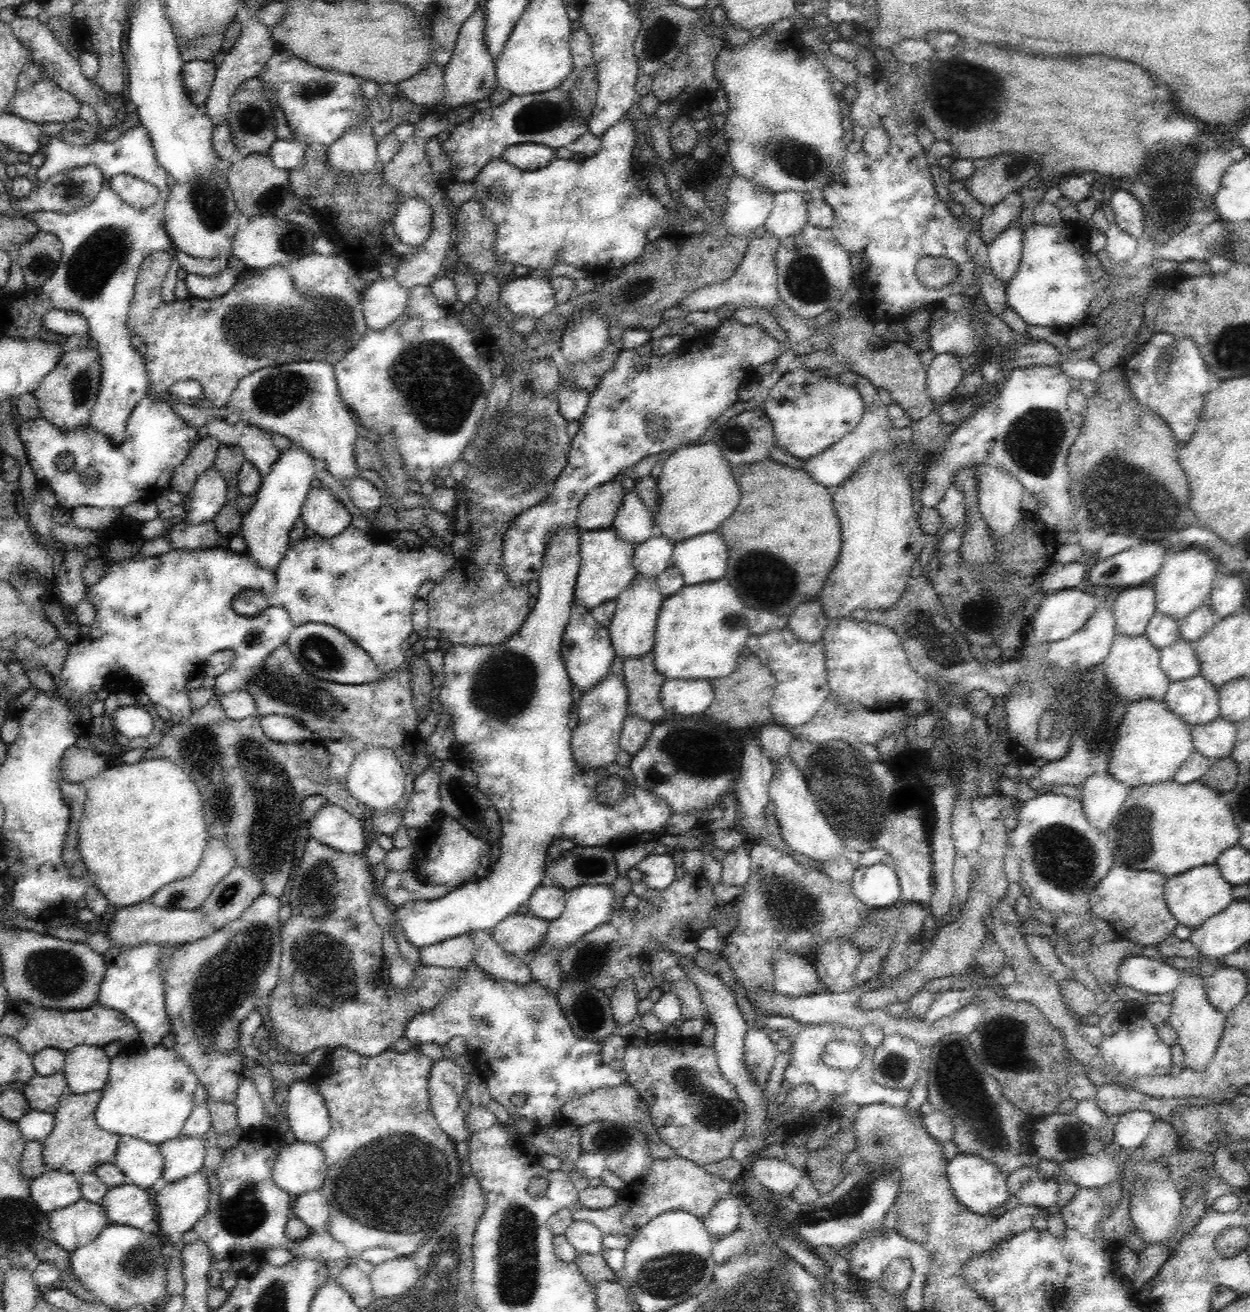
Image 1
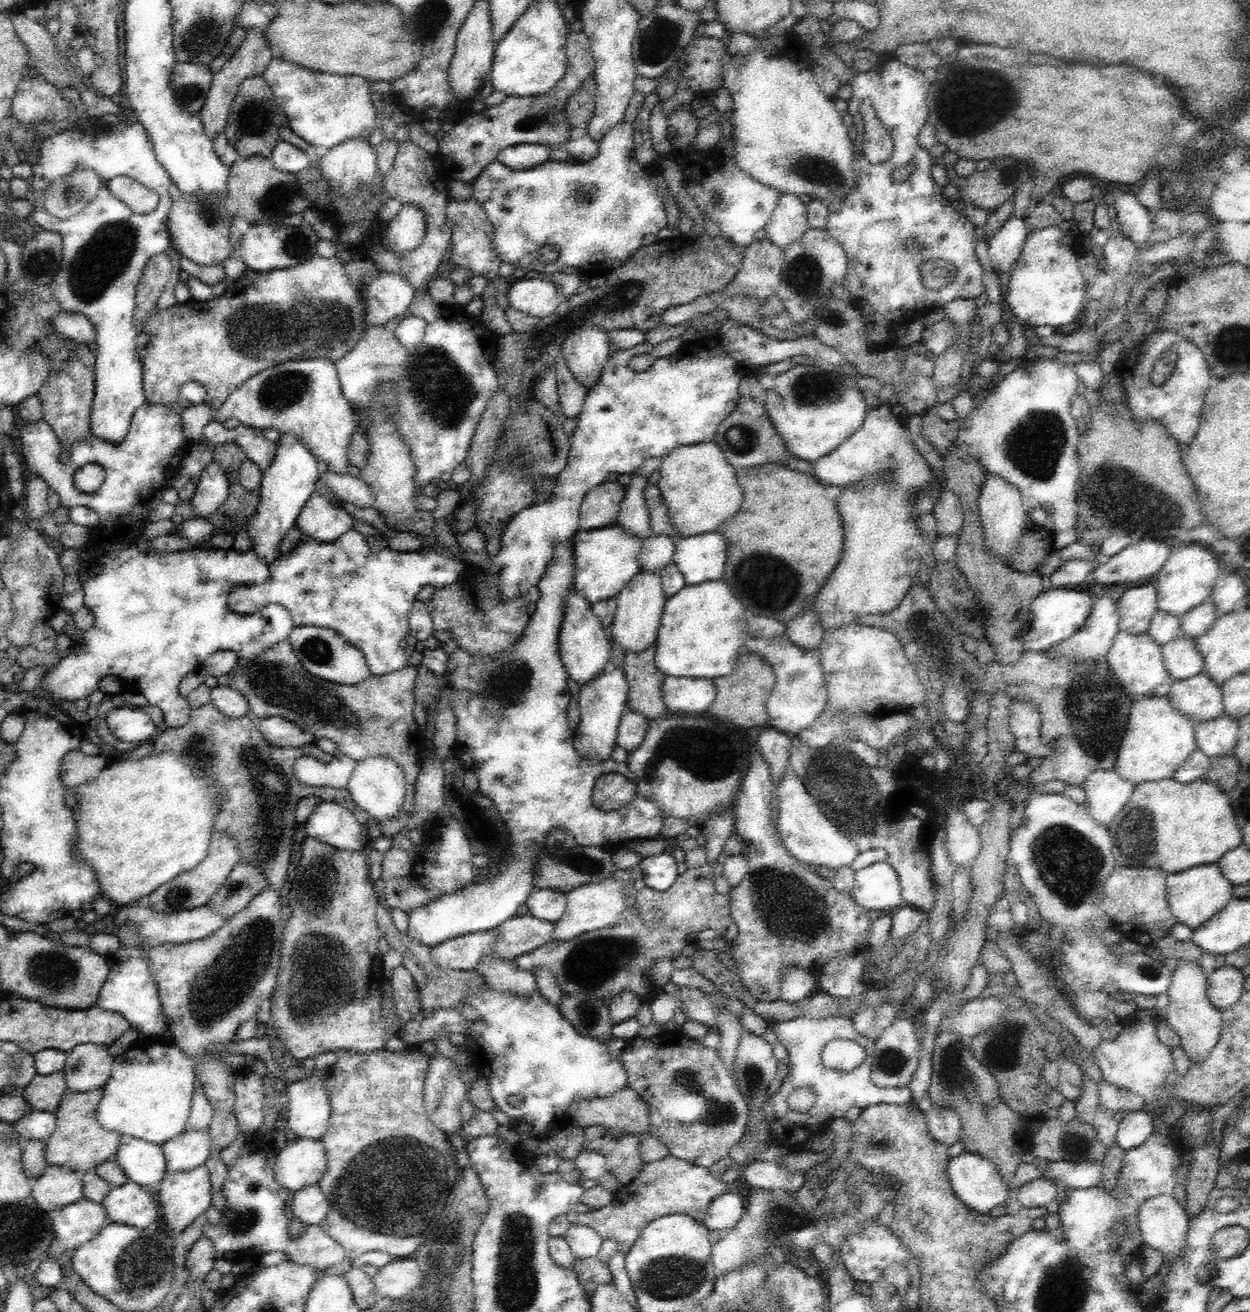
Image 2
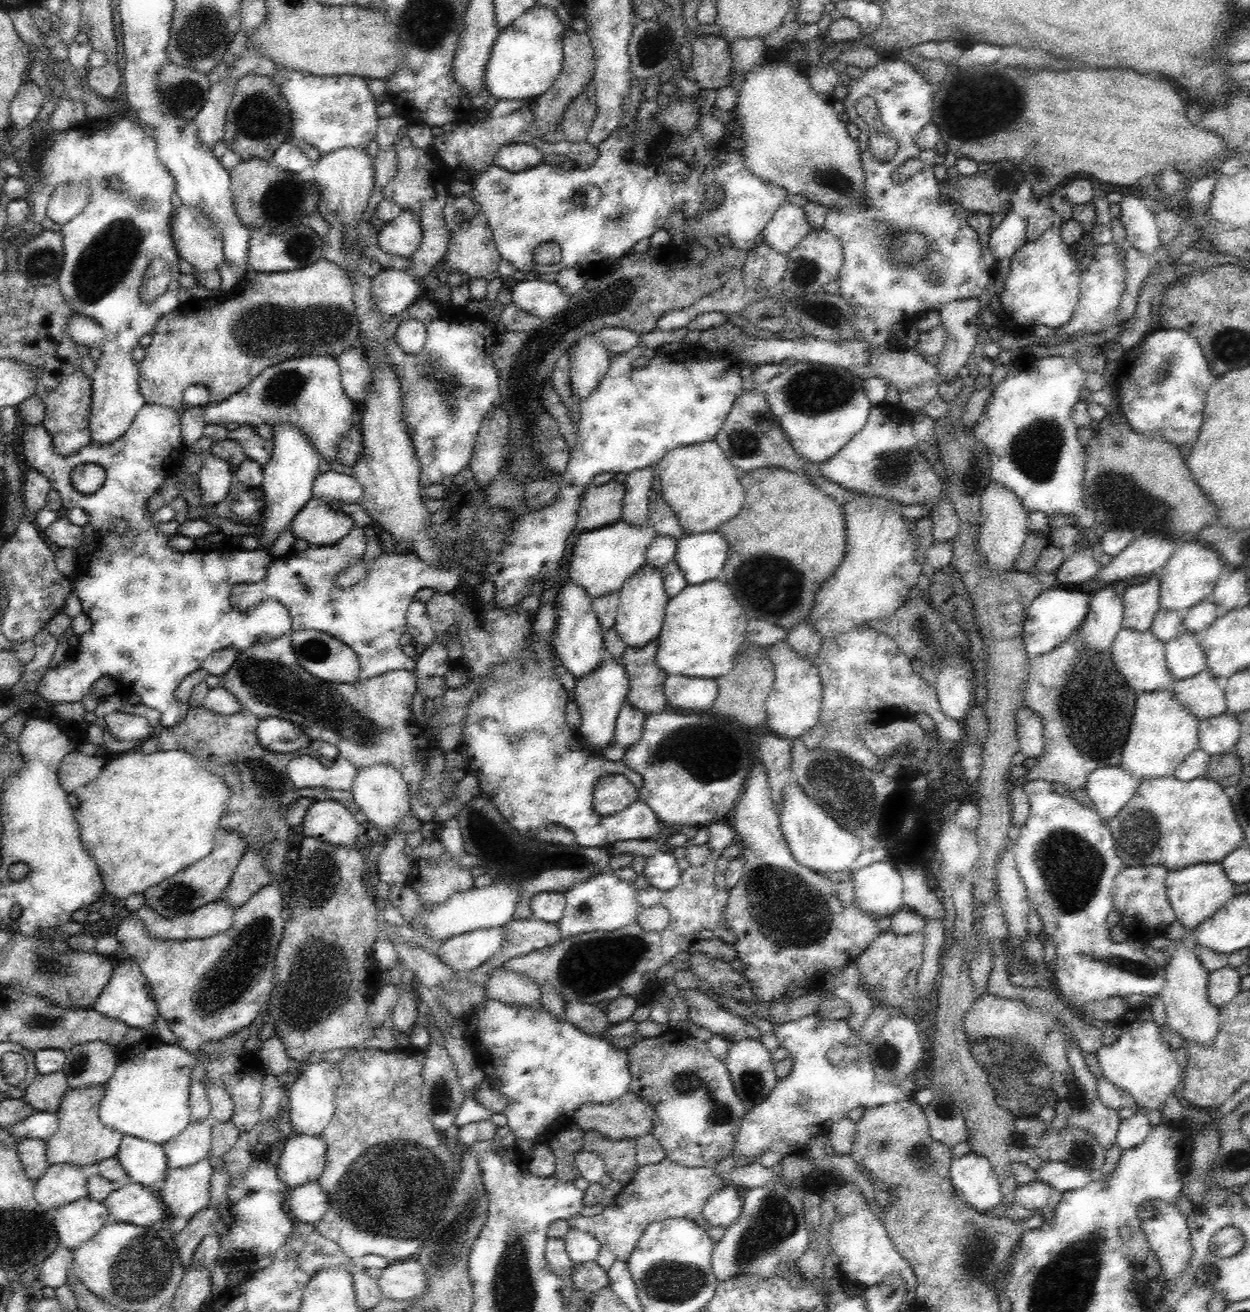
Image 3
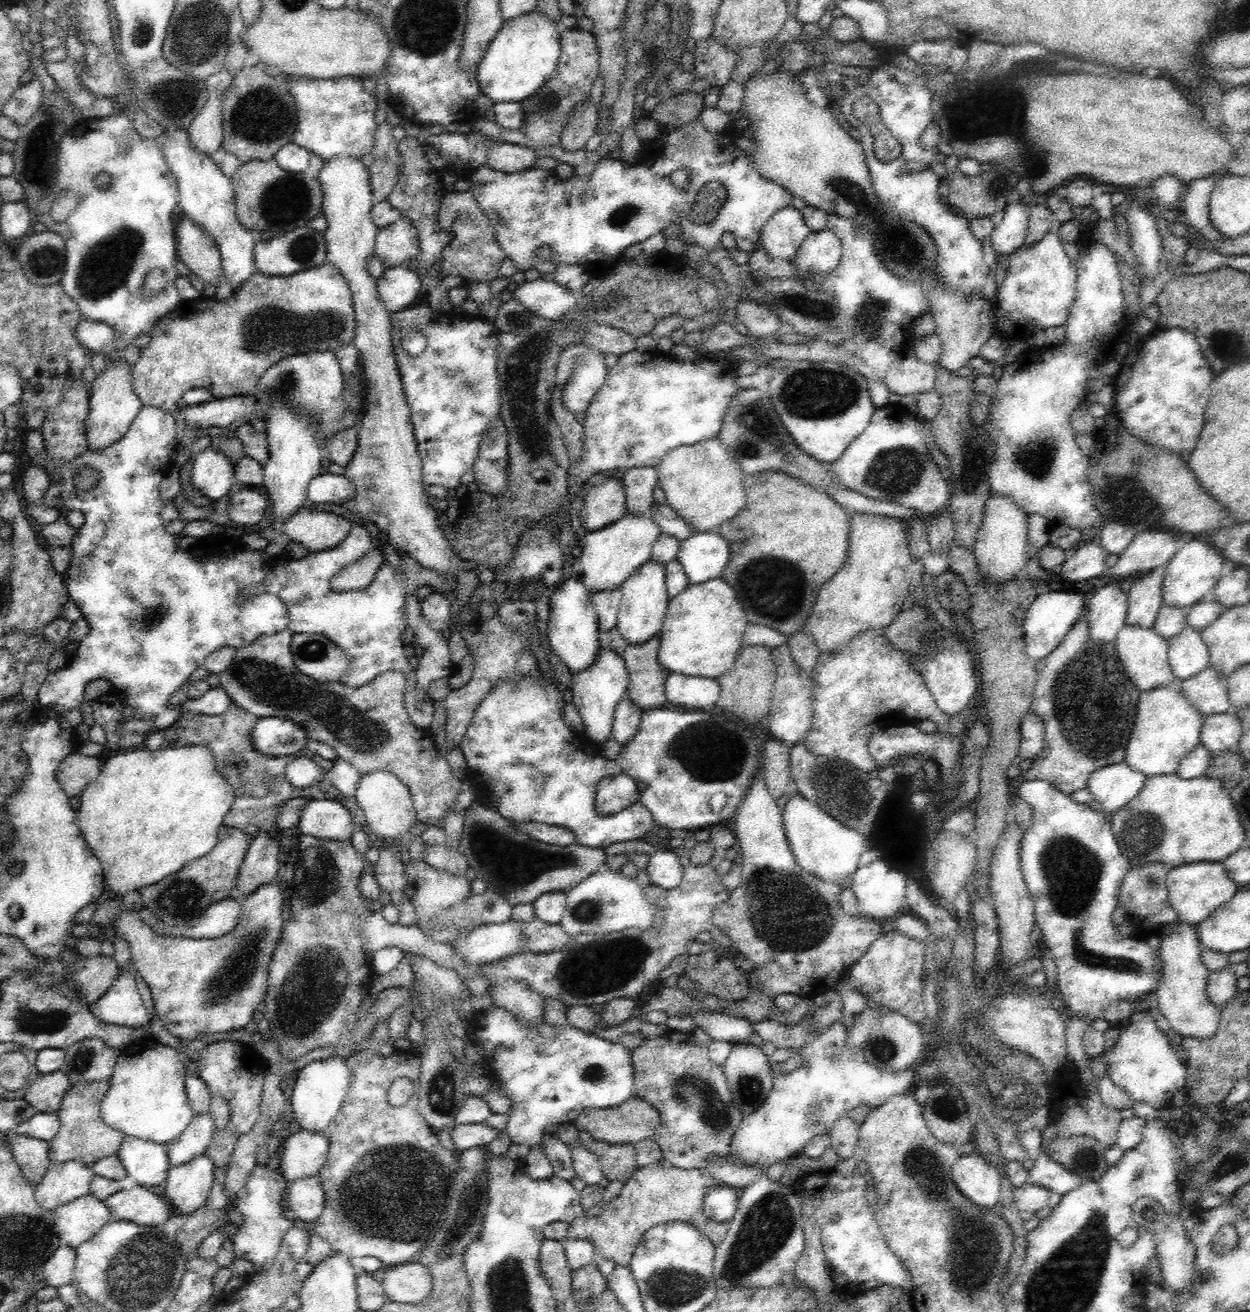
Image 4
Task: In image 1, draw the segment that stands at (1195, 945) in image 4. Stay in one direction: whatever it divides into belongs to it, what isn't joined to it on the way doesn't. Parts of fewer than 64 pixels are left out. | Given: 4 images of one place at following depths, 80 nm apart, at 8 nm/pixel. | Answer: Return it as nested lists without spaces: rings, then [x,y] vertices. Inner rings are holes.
[[[1182,973],[1176,990],[1172,993],[1172,1012],[1168,1024],[1178,1033],[1178,1045],[1184,1051],[1184,1068],[1194,1072],[1204,1072],[1214,1058],[1219,1042],[1222,1040],[1226,1015],[1218,1012],[1210,1004],[1205,992],[1205,986],[1200,977]]]

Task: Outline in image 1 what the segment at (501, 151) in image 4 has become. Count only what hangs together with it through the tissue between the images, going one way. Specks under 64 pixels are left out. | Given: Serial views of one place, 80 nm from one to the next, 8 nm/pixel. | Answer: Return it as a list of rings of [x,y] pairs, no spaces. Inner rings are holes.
[[[517,144],[508,147],[501,157],[516,168],[532,172],[551,164],[556,158],[556,149],[543,144]]]

